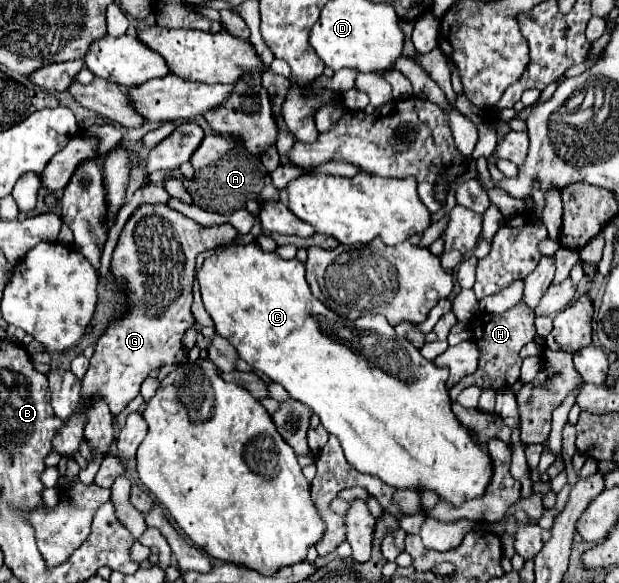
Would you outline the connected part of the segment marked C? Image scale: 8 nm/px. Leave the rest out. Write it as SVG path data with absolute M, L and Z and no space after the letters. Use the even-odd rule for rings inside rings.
M255 224L251 229L253 235L253 241L249 246L225 246L217 256L211 256L203 262L201 270L199 270L199 288L201 288L201 296L203 296L203 304L205 304L205 310L211 314L213 322L215 322L215 330L219 336L227 338L233 348L239 352L239 358L243 358L249 366L253 366L255 370L263 372L265 376L269 376L273 382L279 382L293 400L297 402L303 402L307 404L319 418L321 418L321 424L325 426L325 430L333 436L339 438L343 450L345 450L345 456L347 456L347 462L363 472L363 474L371 474L371 476L377 476L381 478L385 484L393 486L395 490L417 490L417 492L425 492L425 490L431 490L439 496L439 500L445 500L449 502L451 506L461 506L463 502L471 500L471 498L479 498L485 494L485 488L489 486L491 482L491 476L493 476L493 462L491 462L491 456L487 452L487 448L477 440L477 436L467 430L459 418L453 414L451 410L451 398L449 398L449 392L445 388L445 382L447 382L447 376L449 376L449 370L445 366L437 366L433 364L431 360L423 358L419 354L419 350L407 342L407 340L399 340L399 336L395 334L393 326L383 318L383 316L361 316L357 320L349 320L349 318L343 318L343 316L337 316L333 310L329 310L321 300L317 300L313 294L311 294L311 288L307 284L307 278L305 278L305 266L301 262L297 262L295 258L293 260L283 260L279 258L275 252L263 252L259 246L257 246L255 240L263 232L260 224ZM381 338L389 338L389 348L385 348L385 342L379 342Z

